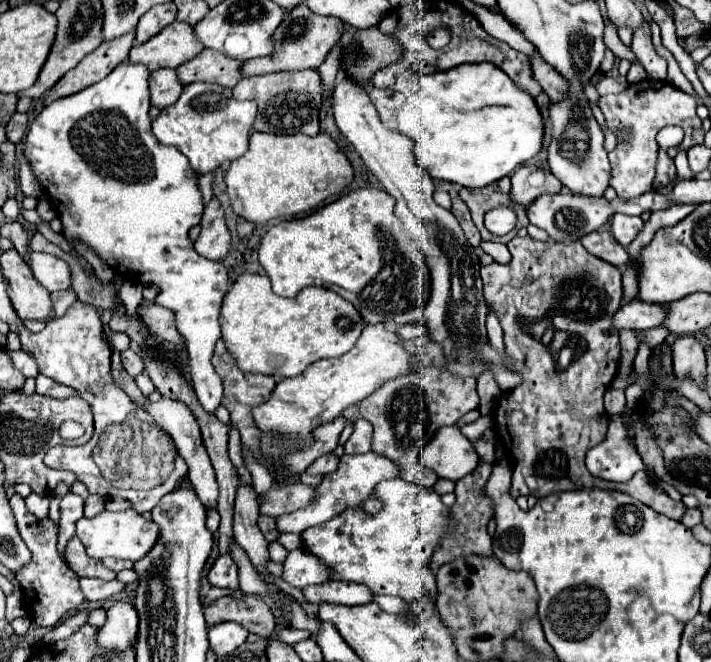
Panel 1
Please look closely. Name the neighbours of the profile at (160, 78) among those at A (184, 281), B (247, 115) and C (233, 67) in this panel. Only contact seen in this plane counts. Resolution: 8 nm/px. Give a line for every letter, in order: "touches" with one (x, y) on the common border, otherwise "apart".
A: touches (149, 89)
B: touches (176, 101)
C: touches (179, 77)

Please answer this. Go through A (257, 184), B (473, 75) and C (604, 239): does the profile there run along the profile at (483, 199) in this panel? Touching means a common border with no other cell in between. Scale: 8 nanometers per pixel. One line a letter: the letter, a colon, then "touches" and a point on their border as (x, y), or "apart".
A: apart
B: touches (486, 184)
C: apart

